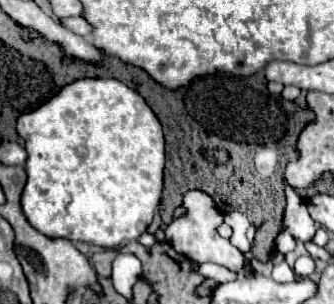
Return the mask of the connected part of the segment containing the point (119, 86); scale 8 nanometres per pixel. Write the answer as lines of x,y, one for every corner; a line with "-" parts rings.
78,79
70,85
64,85
56,95
52,95
48,101
44,101
40,107
26,111
24,115
18,117
16,123
18,135
24,139
24,147
28,153
28,161
26,161
26,187
22,193
22,209
26,219
32,223
32,227
36,227
38,231
42,231
48,237
64,237
68,239
78,239
84,243
92,243
92,245
100,245
100,247
118,247
124,241
134,241
138,239
148,225
152,223
154,211
160,205
160,193
162,193
162,171
164,171
164,133
162,133
162,125
156,119
156,115
152,113
152,109
146,105
146,101
128,85
124,85
118,79

